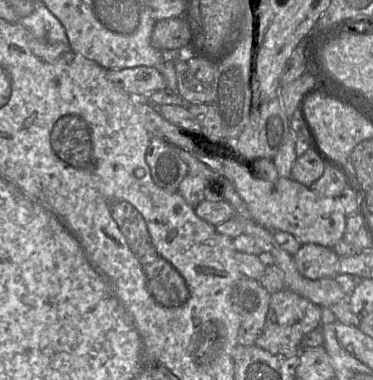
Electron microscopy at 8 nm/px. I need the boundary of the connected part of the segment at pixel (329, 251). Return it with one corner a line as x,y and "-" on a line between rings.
302,244
301,248
295,255
292,255
299,273
311,280
321,278
335,278
339,274
339,256
333,248
324,247
318,244

